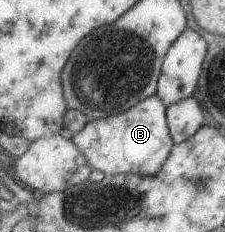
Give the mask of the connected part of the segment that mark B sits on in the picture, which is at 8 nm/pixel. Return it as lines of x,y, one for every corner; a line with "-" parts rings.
156,95
146,97
117,115
87,121
70,140
86,159
87,165
92,170
101,171
105,176
155,175
174,144
166,124
165,108
164,103

